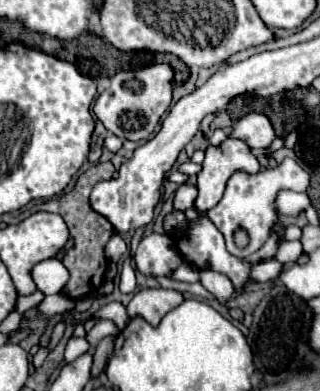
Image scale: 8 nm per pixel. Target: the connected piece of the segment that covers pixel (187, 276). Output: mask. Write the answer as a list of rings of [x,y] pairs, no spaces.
[[[187,263],[181,264],[181,268],[177,268],[173,272],[173,278],[181,280],[181,282],[197,282],[200,280],[199,271]]]

